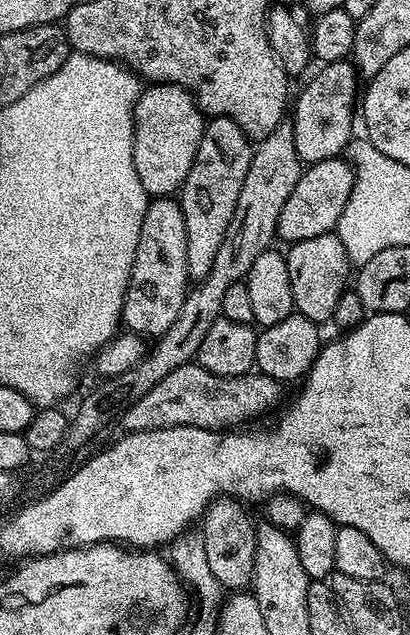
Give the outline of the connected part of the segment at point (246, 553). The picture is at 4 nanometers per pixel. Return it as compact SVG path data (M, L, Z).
M228 497L213 499L199 520L199 530L203 537L211 573L215 573L215 581L219 581L222 588L233 593L240 592L252 584L255 569L257 523L244 509L246 510L235 499Z

